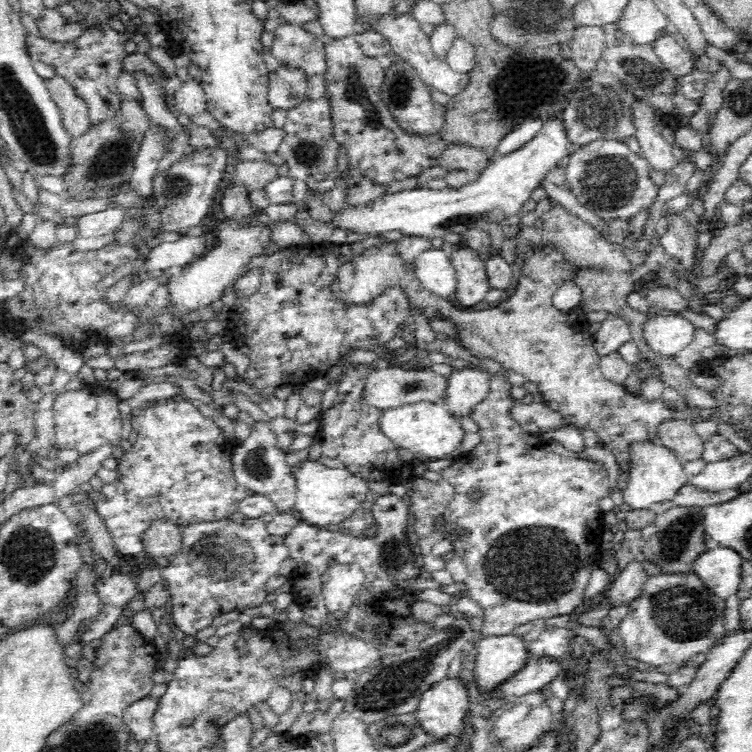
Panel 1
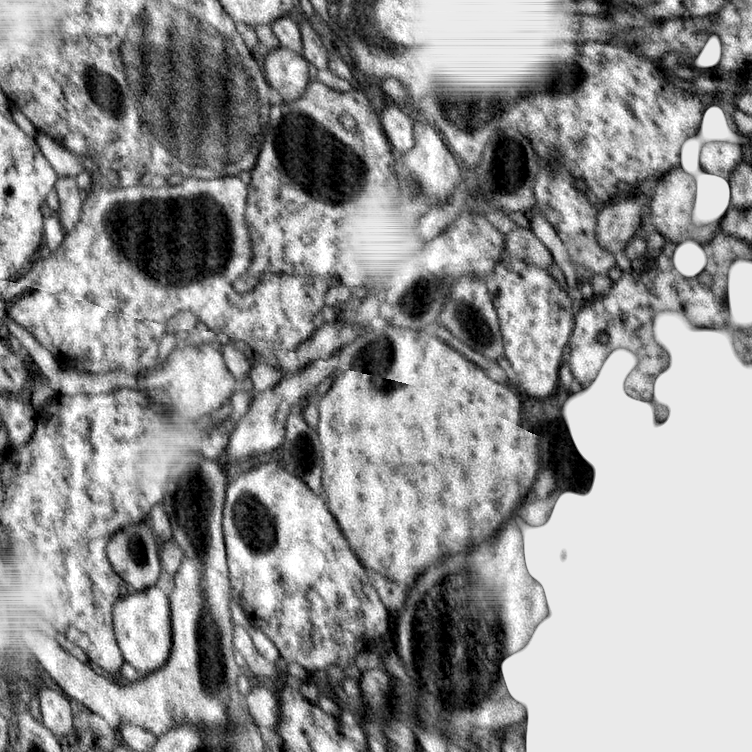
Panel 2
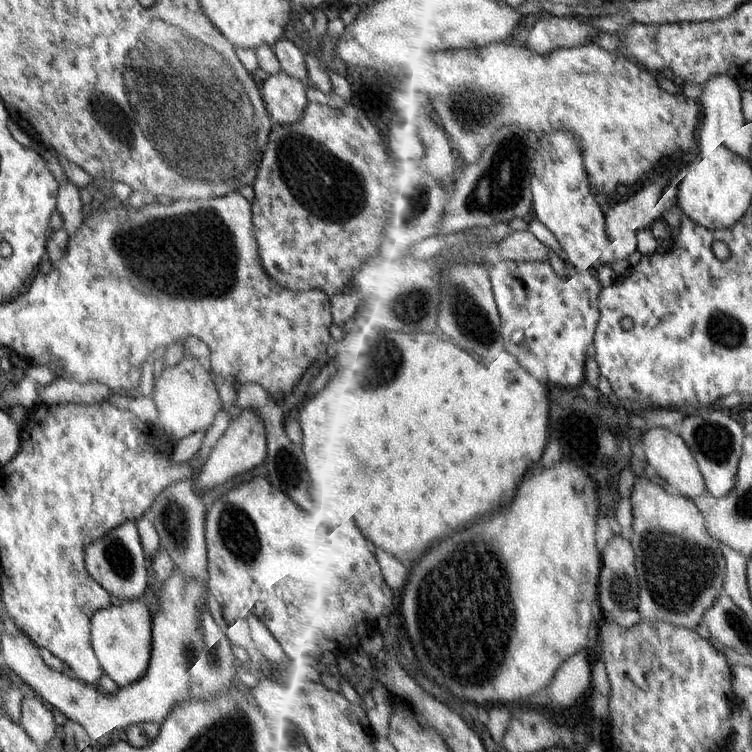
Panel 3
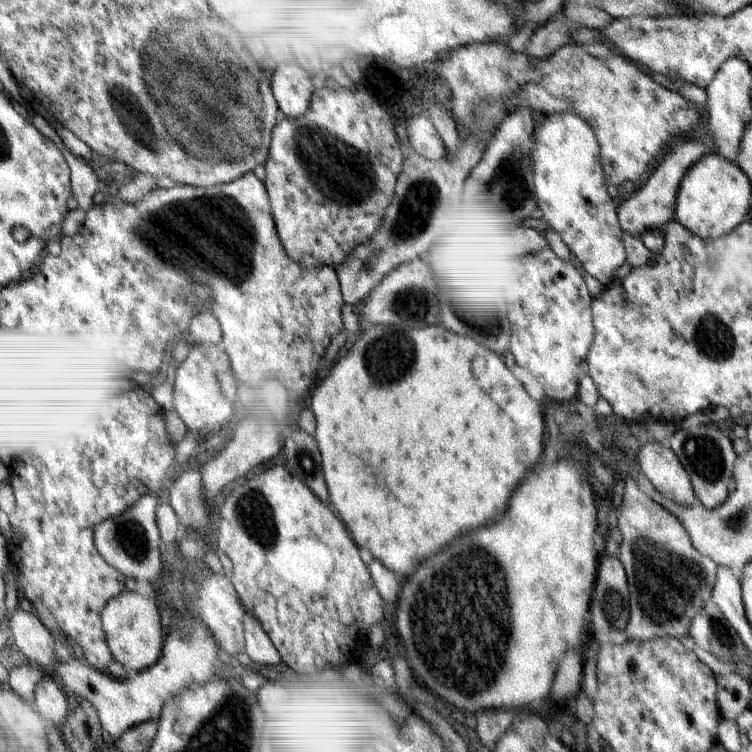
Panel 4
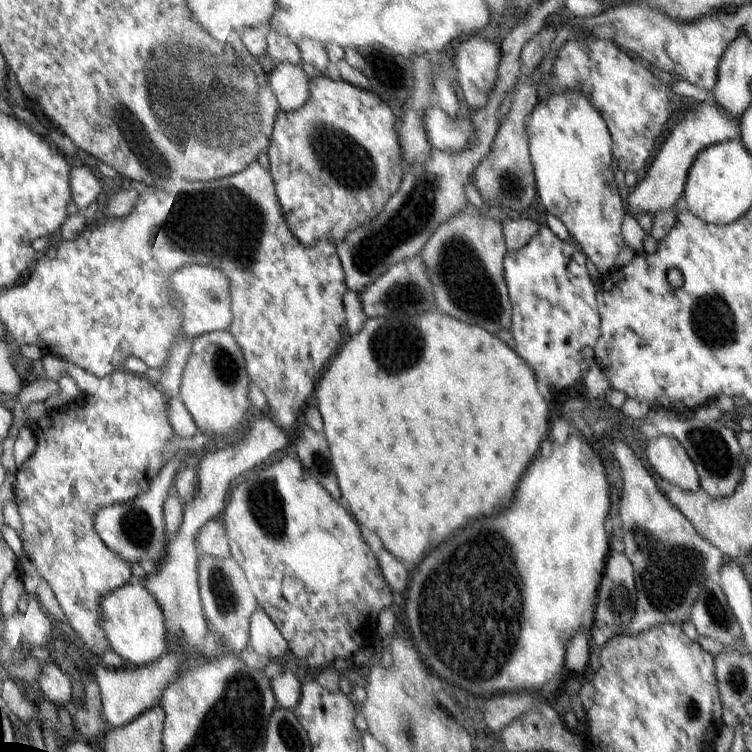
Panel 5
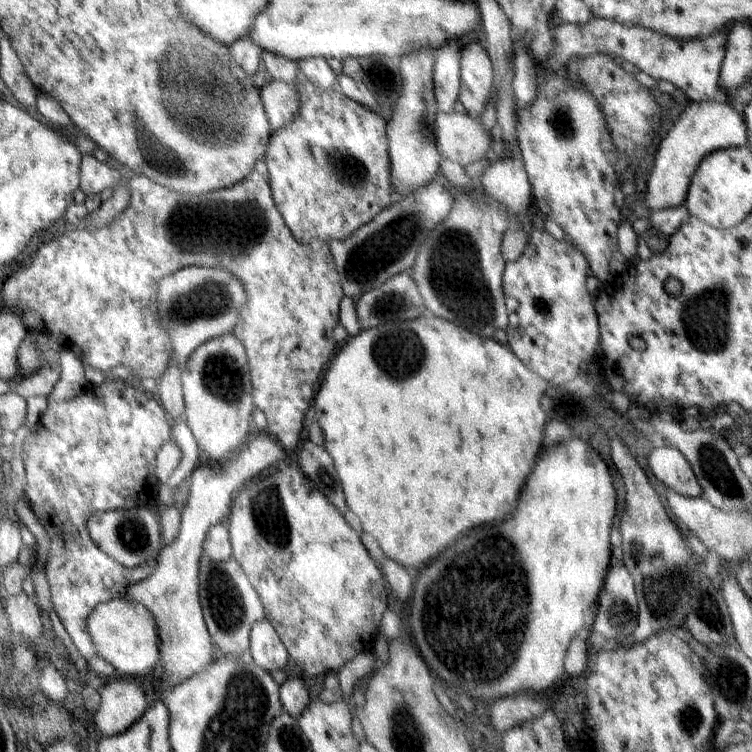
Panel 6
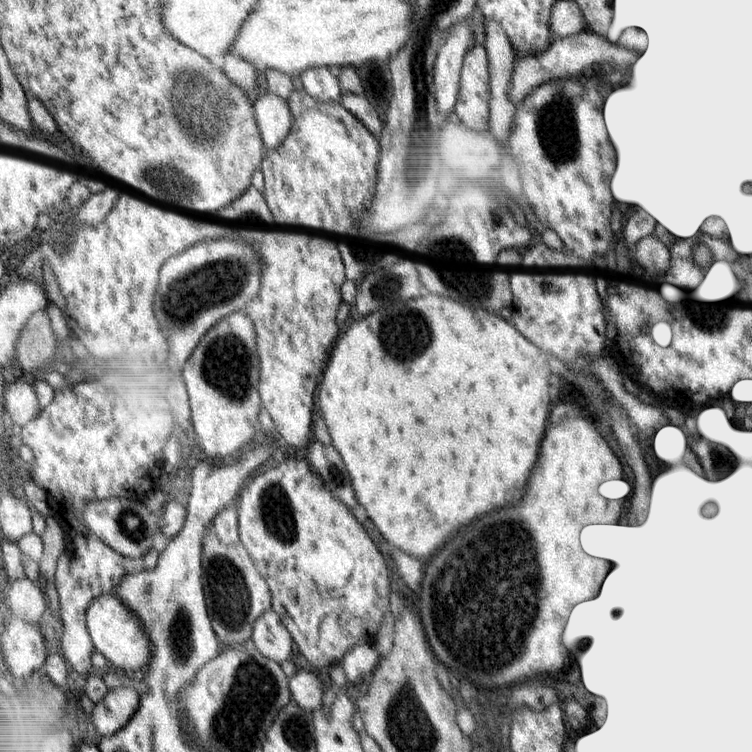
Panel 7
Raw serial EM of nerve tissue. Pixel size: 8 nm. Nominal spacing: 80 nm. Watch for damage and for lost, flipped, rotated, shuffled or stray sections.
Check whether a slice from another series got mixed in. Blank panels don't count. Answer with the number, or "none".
1

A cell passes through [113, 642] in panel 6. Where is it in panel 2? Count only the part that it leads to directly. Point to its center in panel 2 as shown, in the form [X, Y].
[142, 625]

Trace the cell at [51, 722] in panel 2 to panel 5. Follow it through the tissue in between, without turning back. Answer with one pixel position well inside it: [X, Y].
[54, 685]

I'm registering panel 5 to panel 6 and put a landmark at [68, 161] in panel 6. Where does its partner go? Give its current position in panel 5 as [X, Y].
[65, 170]

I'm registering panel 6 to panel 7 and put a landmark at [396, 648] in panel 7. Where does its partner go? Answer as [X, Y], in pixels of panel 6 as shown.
[394, 655]

